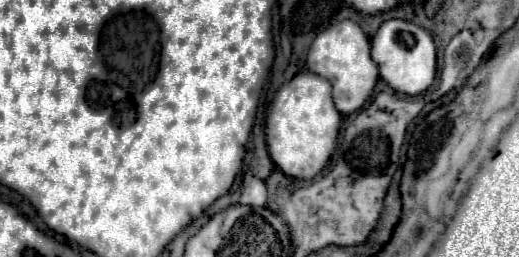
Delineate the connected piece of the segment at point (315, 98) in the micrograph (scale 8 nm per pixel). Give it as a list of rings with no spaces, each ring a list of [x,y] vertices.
[[[303,71],[275,93],[265,121],[267,149],[273,163],[285,175],[295,179],[313,179],[331,159],[339,129],[341,113],[333,105],[329,81],[311,71]]]

